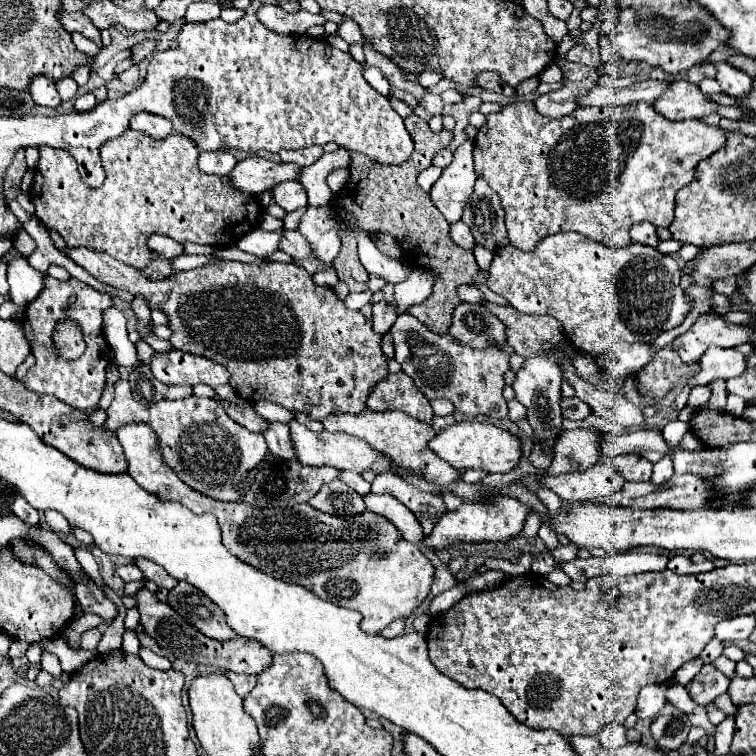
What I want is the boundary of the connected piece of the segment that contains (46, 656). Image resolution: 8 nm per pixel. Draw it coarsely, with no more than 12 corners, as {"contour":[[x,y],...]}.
{"contour":[[46,651],[41,667],[56,679],[63,673],[58,658]]}

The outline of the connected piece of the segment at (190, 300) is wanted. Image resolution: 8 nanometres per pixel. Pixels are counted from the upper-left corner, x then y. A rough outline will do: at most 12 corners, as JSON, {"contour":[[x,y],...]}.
{"contour":[[208,263],[150,281],[170,343],[228,367],[246,401],[360,413],[382,337],[290,263]]}

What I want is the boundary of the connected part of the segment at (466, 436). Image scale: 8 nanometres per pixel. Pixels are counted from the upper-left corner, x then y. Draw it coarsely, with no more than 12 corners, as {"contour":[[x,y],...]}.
{"contour":[[454,423],[428,447],[446,463],[512,471],[516,435],[492,423]]}

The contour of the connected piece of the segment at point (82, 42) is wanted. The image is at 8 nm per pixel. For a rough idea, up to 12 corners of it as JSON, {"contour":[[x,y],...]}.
{"contour":[[72,33],[72,43],[78,51],[94,57],[100,47],[90,39]]}

